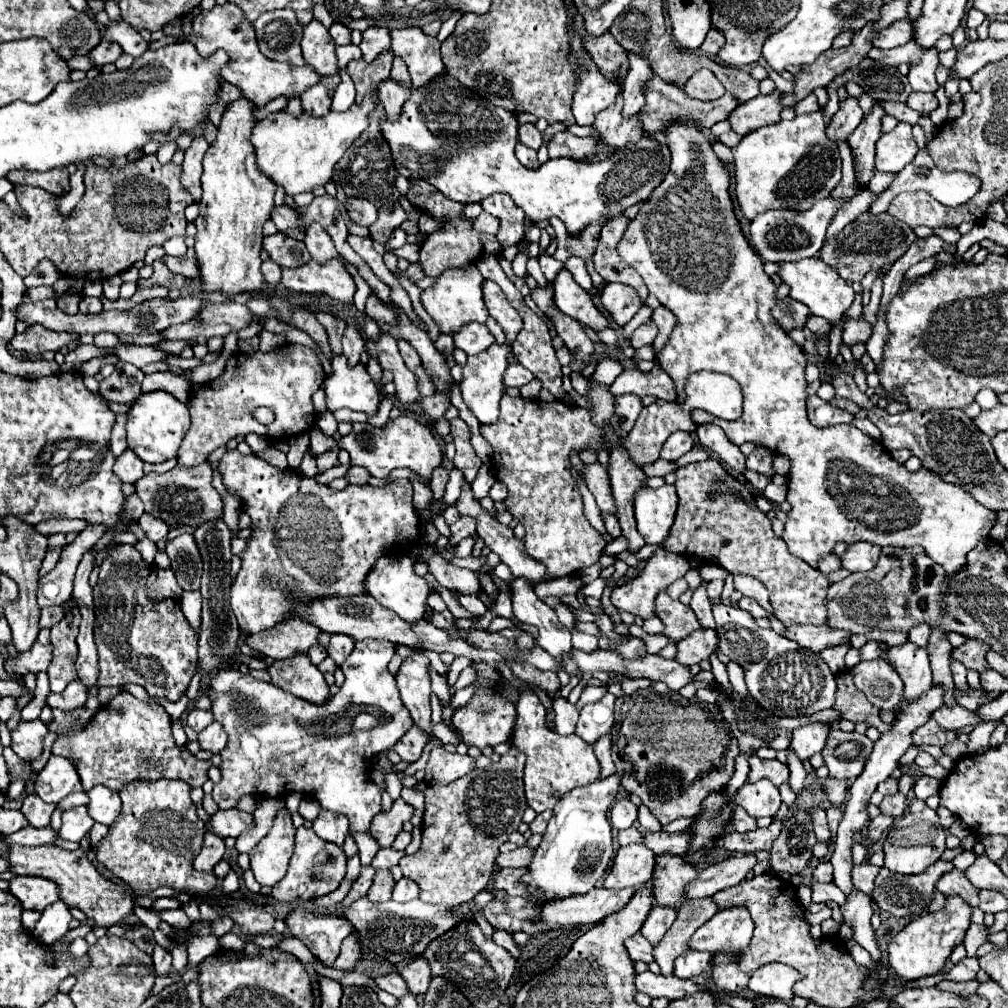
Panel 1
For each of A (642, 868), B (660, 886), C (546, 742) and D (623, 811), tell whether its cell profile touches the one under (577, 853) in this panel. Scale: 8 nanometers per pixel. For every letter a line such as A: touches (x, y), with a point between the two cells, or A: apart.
A: touches (609, 863)
B: apart
C: touches (572, 789)
D: touches (608, 815)

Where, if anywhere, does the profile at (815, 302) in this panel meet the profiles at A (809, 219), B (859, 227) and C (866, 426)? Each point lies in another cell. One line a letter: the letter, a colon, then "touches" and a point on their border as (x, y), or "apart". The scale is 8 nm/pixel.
A: touches (798, 259)
B: touches (835, 269)
C: apart

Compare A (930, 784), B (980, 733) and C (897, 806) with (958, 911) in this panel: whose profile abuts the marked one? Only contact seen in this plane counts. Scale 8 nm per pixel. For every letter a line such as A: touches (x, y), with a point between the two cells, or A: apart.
A: apart
B: apart
C: apart

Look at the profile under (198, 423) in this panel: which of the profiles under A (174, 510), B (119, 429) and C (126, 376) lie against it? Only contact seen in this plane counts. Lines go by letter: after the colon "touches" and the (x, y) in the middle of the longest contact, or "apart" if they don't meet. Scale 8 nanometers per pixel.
A: touches (192, 465)
B: apart
C: apart

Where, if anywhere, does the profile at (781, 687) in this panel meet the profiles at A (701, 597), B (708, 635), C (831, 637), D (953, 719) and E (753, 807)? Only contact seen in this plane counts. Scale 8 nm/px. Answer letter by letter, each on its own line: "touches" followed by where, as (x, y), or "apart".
A: touches (713, 616)
B: touches (717, 637)
C: touches (801, 645)
D: apart
E: apart

